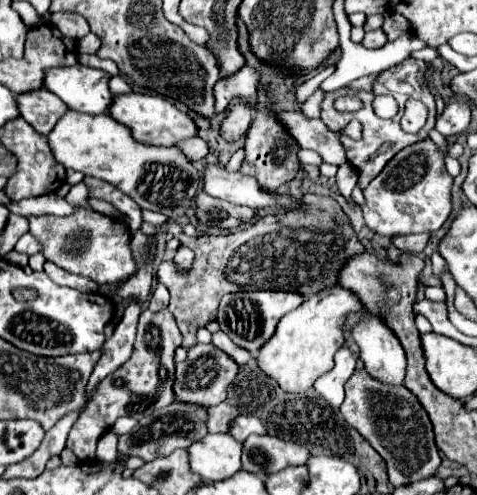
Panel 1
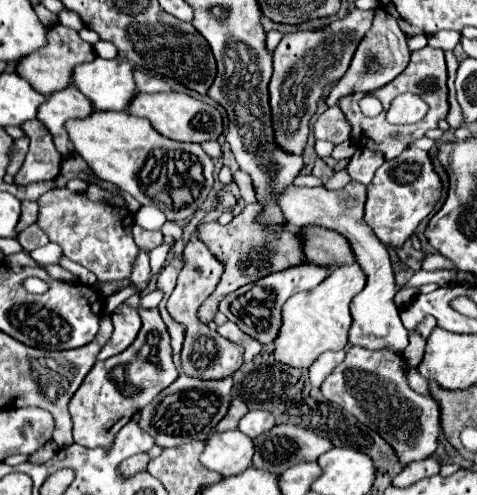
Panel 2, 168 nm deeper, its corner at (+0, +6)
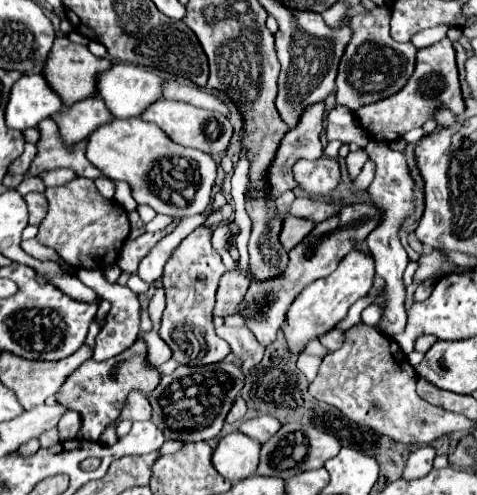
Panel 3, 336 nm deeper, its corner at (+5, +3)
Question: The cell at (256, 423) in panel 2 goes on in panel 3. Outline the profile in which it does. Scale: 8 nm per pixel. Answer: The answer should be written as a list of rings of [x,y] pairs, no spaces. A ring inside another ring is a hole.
[[[254,417],[254,419],[248,419],[240,425],[240,431],[244,435],[256,439],[258,443],[268,441],[278,429],[280,429],[280,423],[274,417]]]

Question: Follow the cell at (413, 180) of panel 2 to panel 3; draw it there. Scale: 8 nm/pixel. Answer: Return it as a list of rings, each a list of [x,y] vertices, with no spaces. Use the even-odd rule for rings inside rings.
[[[370,141],[366,145],[366,153],[376,163],[376,175],[374,175],[372,185],[368,187],[368,195],[370,195],[370,203],[374,207],[378,207],[378,211],[380,211],[380,223],[366,237],[366,245],[372,251],[372,257],[376,263],[376,273],[386,279],[386,309],[384,309],[384,315],[380,319],[380,325],[384,327],[384,331],[388,335],[396,335],[396,333],[404,331],[404,323],[406,323],[402,273],[408,265],[408,255],[400,243],[398,233],[400,233],[404,221],[408,217],[412,217],[412,213],[414,213],[414,179],[410,175],[410,167],[408,167],[404,155],[398,151],[392,151],[386,143]]]

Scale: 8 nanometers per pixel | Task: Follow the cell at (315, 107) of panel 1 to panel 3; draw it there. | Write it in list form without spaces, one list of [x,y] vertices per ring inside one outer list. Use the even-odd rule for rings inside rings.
[[[376,7],[352,17],[354,37],[348,43],[344,57],[340,61],[340,71],[336,77],[336,105],[346,105],[356,111],[356,107],[386,99],[394,91],[400,91],[414,71],[416,47],[412,43],[398,43],[390,37],[390,9]]]

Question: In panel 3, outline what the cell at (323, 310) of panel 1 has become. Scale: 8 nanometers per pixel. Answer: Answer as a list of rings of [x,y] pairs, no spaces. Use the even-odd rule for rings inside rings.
[[[350,251],[338,265],[338,269],[314,283],[310,283],[288,307],[286,321],[282,325],[290,353],[302,353],[312,339],[320,339],[330,333],[348,313],[350,305],[364,297],[374,281],[374,259],[364,257],[360,251]]]

